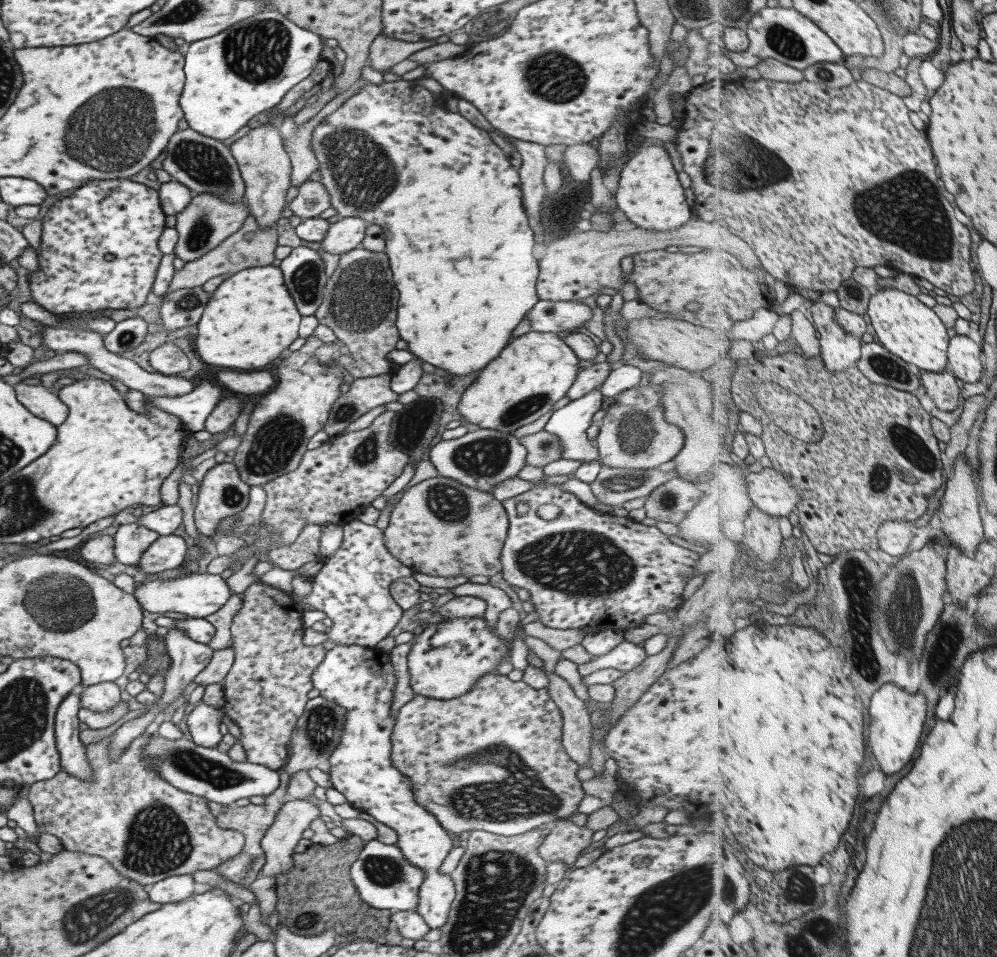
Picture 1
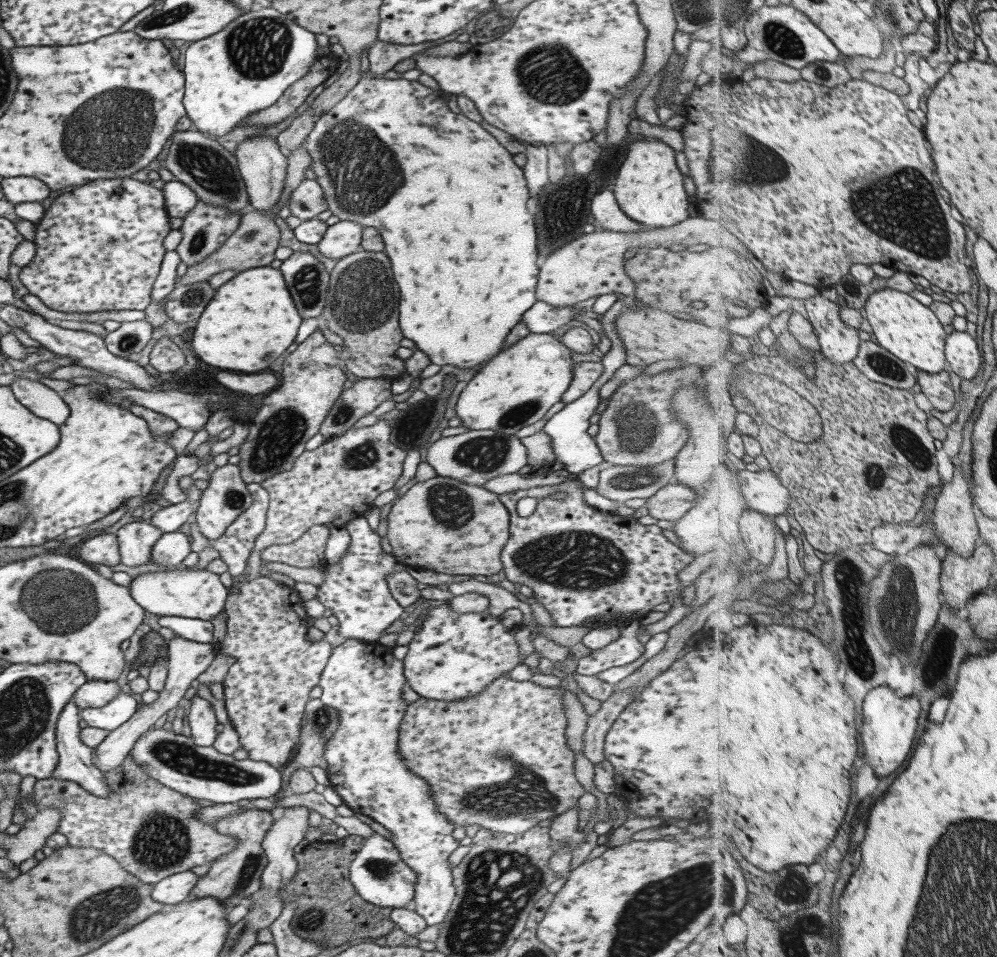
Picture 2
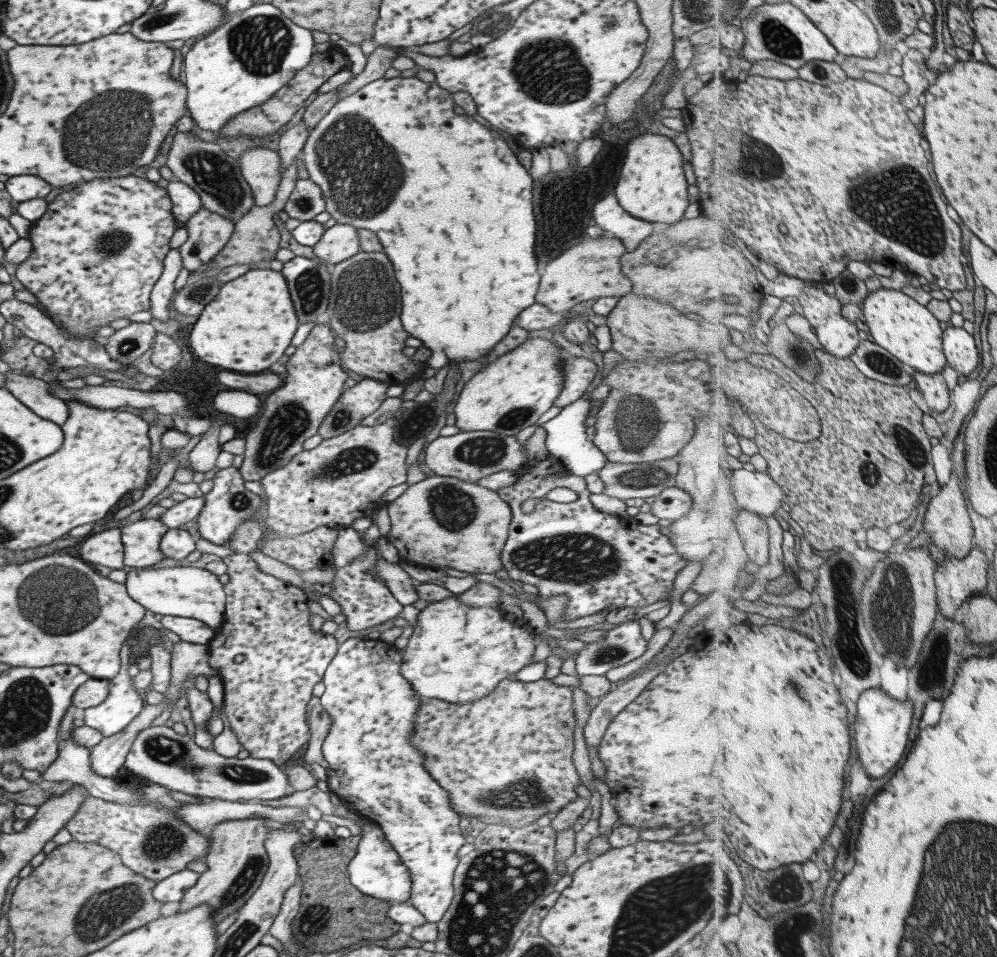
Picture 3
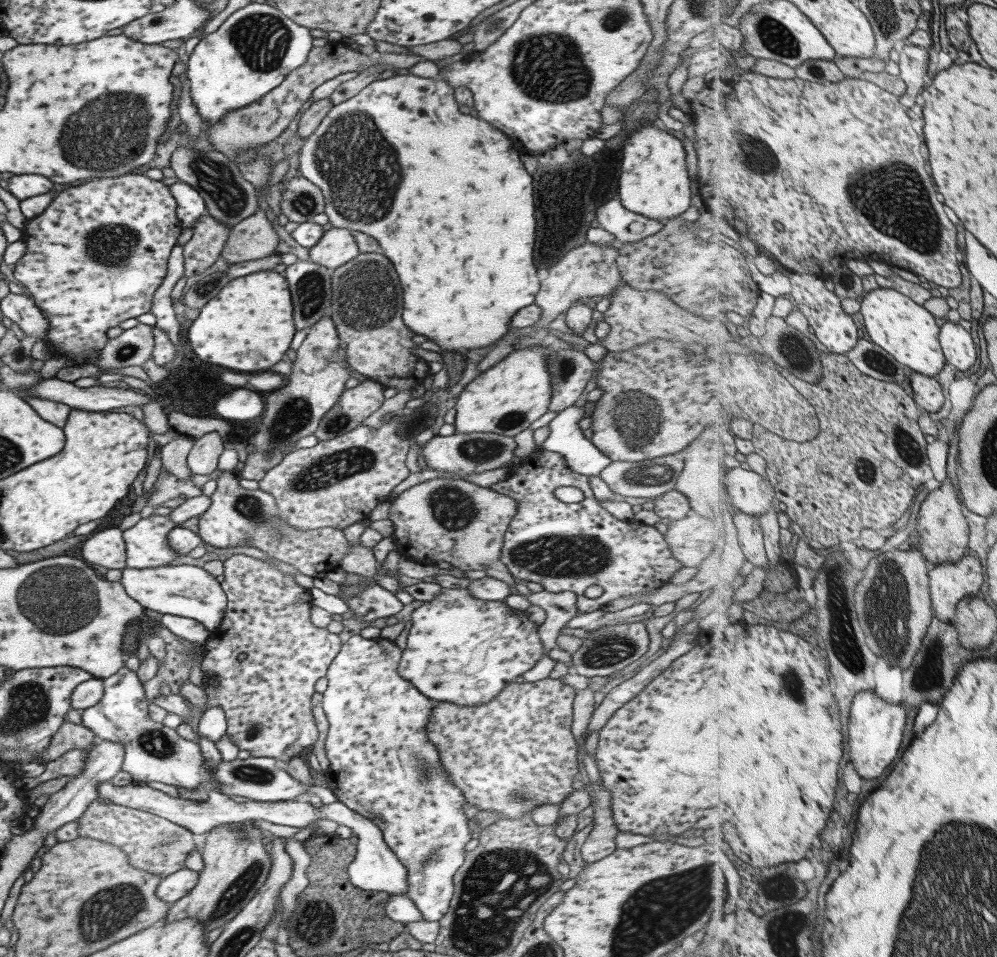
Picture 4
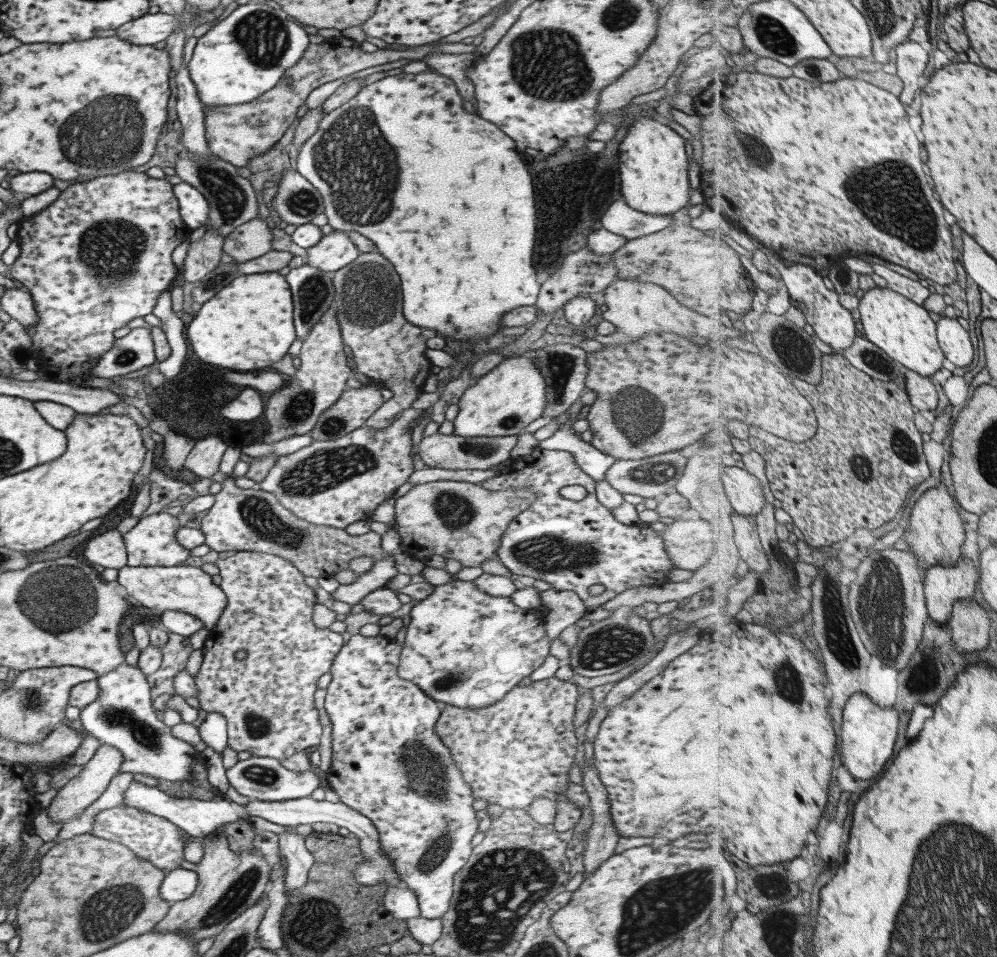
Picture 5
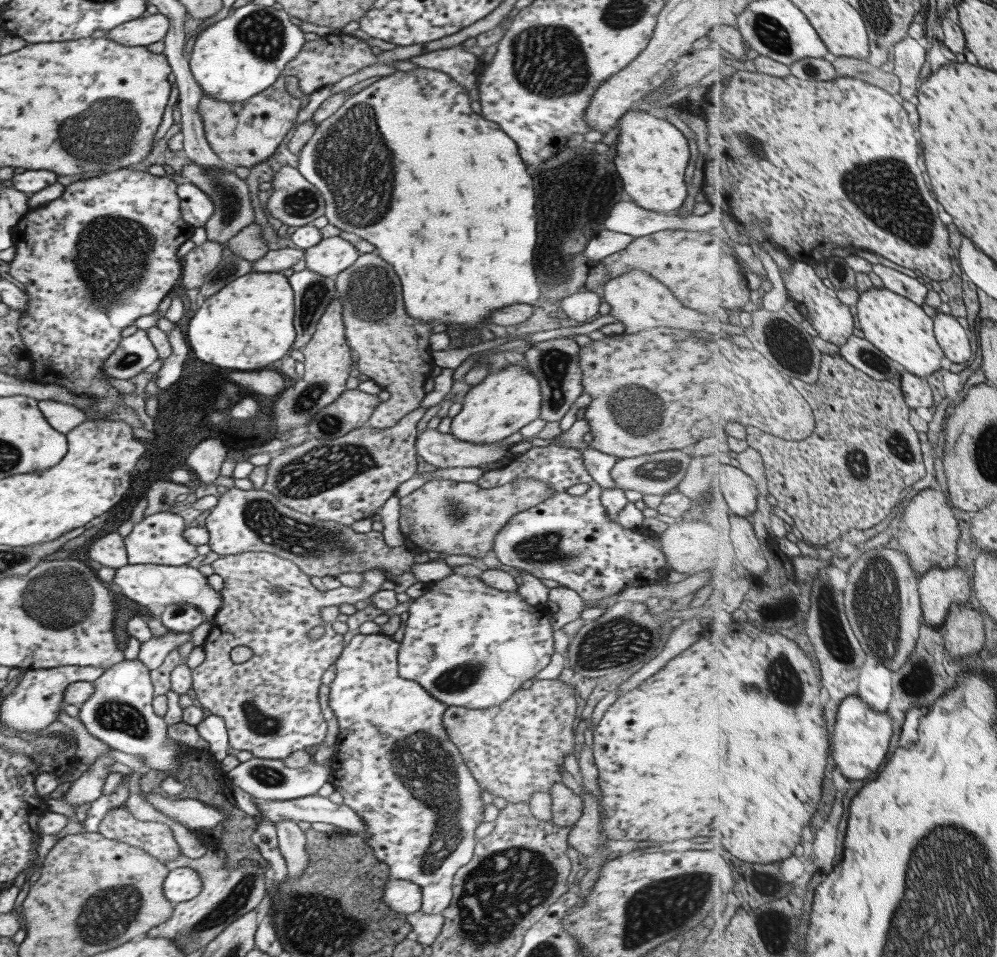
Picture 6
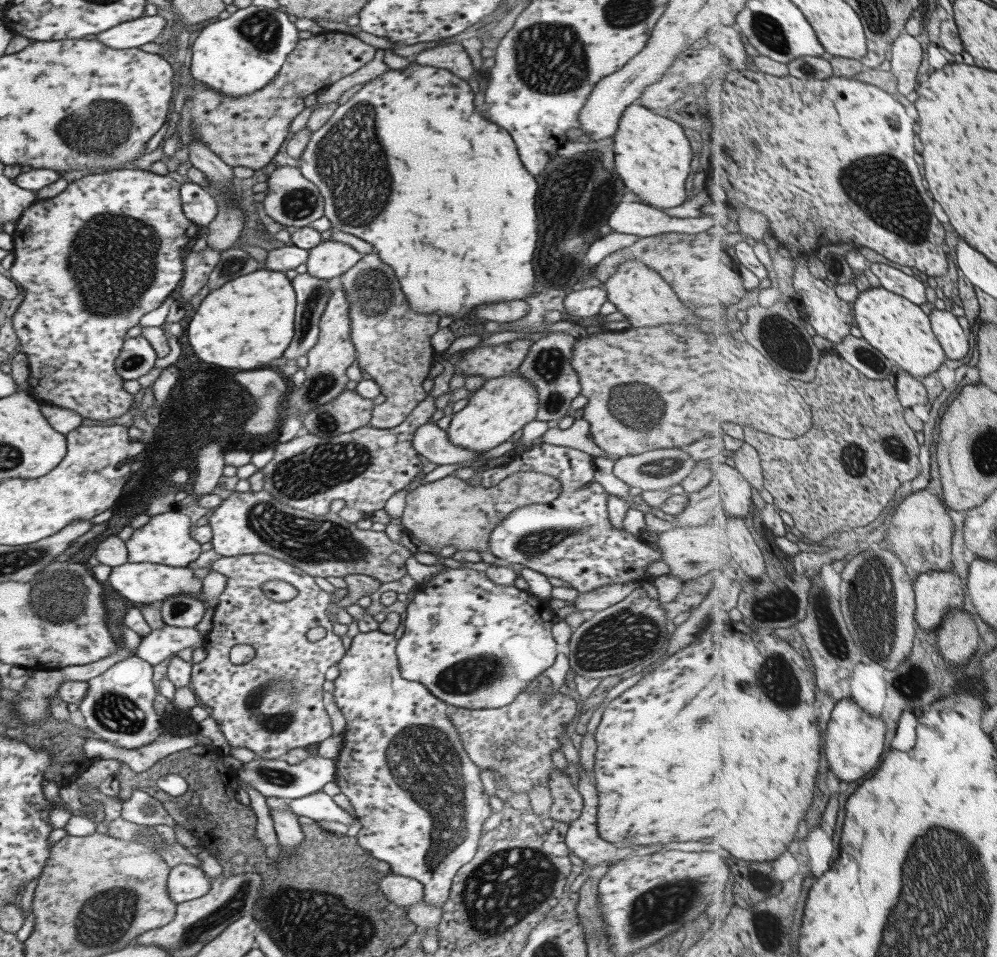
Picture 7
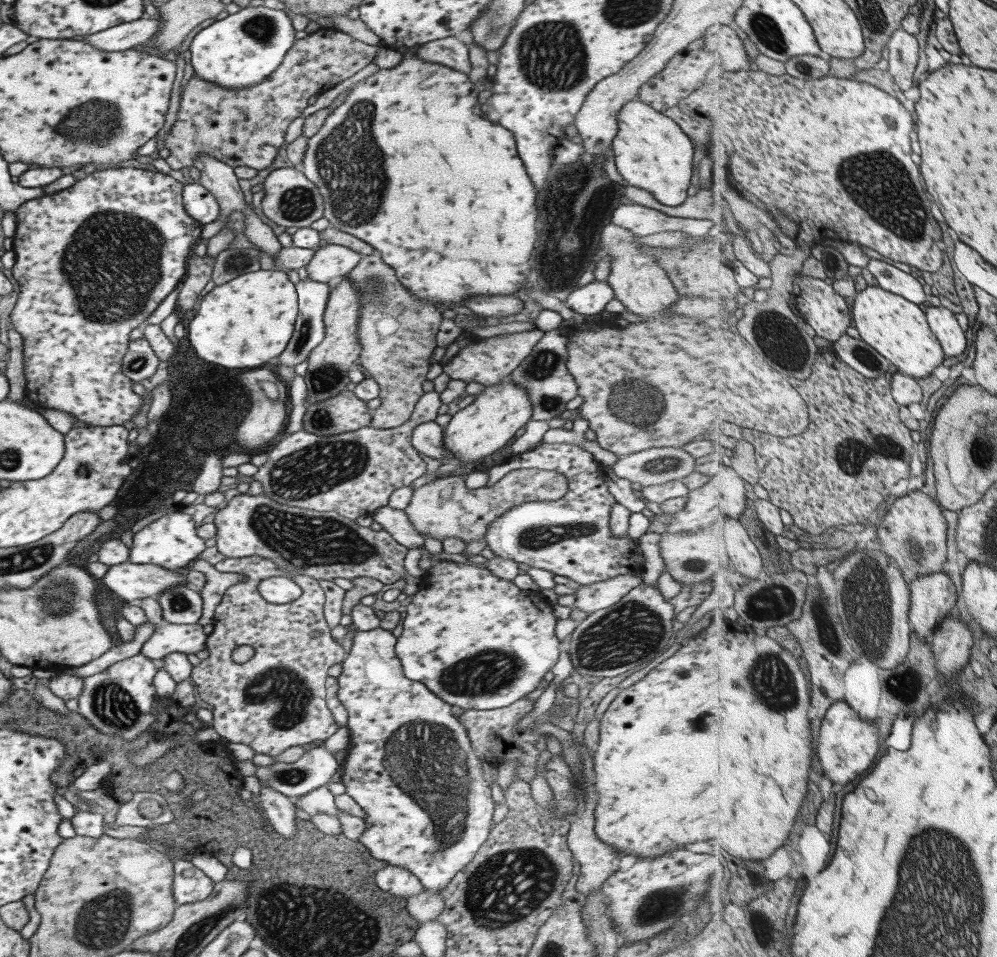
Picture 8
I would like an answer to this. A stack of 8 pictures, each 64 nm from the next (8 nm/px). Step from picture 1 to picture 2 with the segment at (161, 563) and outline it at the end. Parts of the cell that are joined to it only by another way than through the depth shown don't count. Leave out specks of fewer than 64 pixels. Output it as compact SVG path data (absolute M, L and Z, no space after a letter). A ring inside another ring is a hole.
M165 532L153 544L150 562L157 566L177 566L191 552L190 542L183 533Z

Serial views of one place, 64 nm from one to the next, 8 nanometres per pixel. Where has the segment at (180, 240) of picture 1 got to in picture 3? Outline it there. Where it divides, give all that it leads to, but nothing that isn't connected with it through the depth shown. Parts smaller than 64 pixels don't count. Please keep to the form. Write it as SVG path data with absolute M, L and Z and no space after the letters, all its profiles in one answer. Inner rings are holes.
M199 207L183 226L187 231L187 238L177 248L182 266L188 272L193 272L199 266L209 263L210 258L228 241L234 225L228 218Z

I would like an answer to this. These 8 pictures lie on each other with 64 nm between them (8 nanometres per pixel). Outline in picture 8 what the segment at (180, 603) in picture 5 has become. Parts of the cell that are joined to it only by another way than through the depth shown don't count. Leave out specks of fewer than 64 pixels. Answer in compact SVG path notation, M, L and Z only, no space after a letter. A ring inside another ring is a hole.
M128 560L108 566L98 584L105 584L113 594L123 601L138 598L157 598L174 584L185 583L186 575L154 564L133 564Z

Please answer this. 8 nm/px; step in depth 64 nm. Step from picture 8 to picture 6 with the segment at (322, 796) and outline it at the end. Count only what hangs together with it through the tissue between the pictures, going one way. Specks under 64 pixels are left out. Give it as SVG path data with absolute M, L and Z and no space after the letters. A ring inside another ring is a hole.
M317 794L284 801L263 801L254 804L260 816L275 823L280 820L293 822L323 822L343 828L346 832L355 832L362 839L366 838L366 824L347 805L331 803L327 797Z

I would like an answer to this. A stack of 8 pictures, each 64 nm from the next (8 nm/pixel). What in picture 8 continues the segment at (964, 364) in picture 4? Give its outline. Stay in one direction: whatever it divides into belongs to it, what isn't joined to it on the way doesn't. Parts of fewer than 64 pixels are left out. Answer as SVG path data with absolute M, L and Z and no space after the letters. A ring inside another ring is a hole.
M926 305L925 311L932 331L940 339L946 356L961 356L967 350L967 338L957 322L957 316L949 308Z

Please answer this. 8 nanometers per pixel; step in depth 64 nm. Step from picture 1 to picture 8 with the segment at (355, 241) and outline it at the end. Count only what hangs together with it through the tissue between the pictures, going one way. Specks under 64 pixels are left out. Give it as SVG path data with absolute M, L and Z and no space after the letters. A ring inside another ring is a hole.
M326 244L314 249L313 256L304 267L309 280L327 283L332 278L346 276L360 257L358 252L350 248Z

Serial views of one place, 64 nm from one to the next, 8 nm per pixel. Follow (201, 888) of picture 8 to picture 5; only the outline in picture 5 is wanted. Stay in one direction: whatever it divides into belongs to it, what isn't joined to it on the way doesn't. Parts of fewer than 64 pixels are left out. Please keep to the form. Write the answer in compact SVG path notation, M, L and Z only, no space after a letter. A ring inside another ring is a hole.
M179 867L165 874L158 893L163 900L172 904L184 901L195 890L196 884L196 872Z

